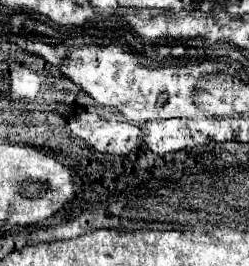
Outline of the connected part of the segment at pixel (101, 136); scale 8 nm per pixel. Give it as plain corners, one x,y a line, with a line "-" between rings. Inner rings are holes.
101,121
93,127
69,123
69,129
99,153
127,155
141,143
141,129
129,121

